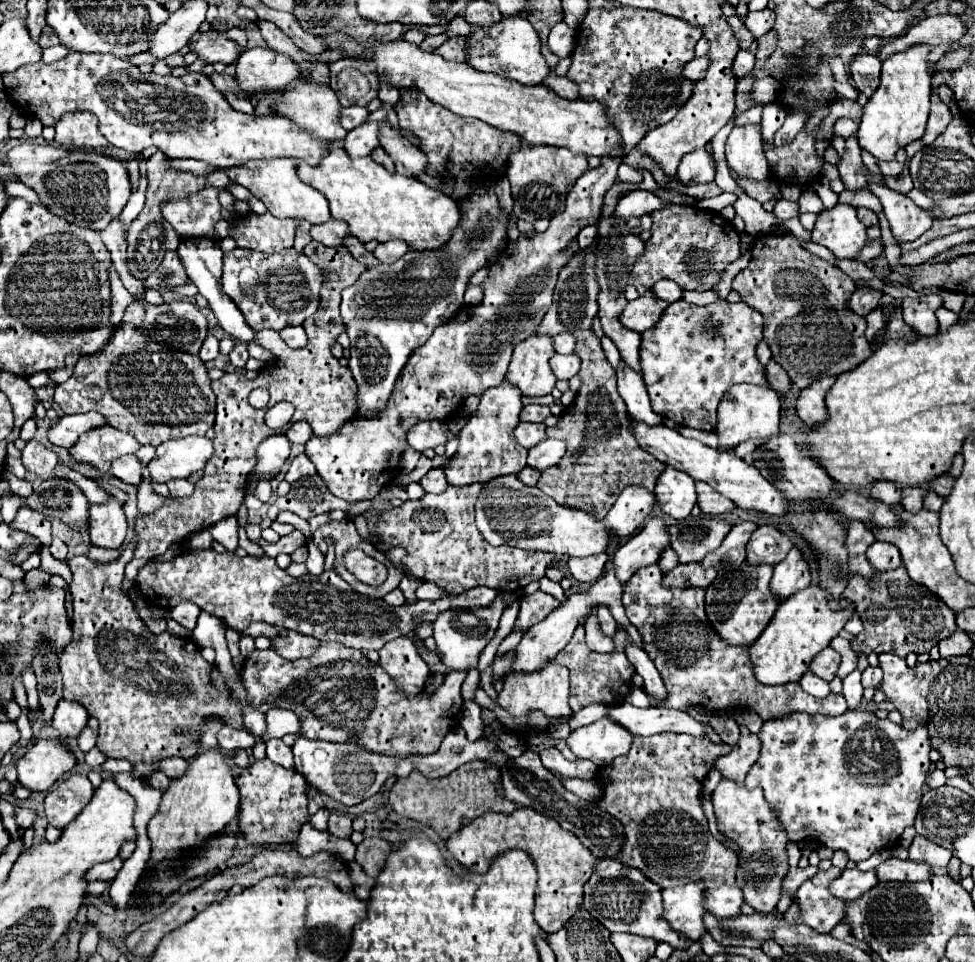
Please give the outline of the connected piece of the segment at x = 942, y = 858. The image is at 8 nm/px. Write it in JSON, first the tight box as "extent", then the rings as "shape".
{"extent":[908,835,952,867],"shape":[[[920,835],[914,837],[908,853],[910,853],[910,859],[914,863],[926,863],[930,867],[934,867],[934,865],[944,867],[952,859],[950,851],[944,851],[944,847],[938,847],[936,843],[932,843],[932,841],[928,841],[928,839],[920,837]]]}

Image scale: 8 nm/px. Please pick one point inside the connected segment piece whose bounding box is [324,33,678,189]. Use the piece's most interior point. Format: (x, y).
(538, 115)

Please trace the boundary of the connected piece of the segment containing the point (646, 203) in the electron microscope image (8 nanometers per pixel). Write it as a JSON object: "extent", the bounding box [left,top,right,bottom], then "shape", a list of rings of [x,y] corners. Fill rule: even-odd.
{"extent":[614,189,670,221],"shape":[[[636,189],[636,191],[630,191],[628,195],[624,195],[614,211],[614,215],[622,217],[624,221],[632,219],[632,217],[640,217],[644,213],[652,213],[660,207],[666,207],[670,205],[668,201],[662,201],[660,197],[656,197],[654,193],[650,191],[642,191],[642,189]]]}

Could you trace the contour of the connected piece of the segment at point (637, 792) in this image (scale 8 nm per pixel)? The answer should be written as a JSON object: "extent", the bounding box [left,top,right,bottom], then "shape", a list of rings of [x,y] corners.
{"extent":[596,733,744,917],"shape":[[[658,733],[650,737],[634,737],[628,755],[616,757],[612,763],[600,767],[596,771],[596,781],[602,785],[602,795],[596,805],[616,817],[624,825],[624,845],[620,849],[618,859],[634,869],[640,869],[652,883],[662,889],[680,885],[680,877],[688,877],[690,881],[704,881],[704,907],[712,911],[716,917],[732,917],[740,913],[744,903],[740,887],[736,887],[736,867],[738,855],[728,849],[722,841],[718,841],[710,829],[708,819],[702,809],[702,783],[712,769],[714,759],[732,751],[726,743],[712,743],[708,737],[692,737],[684,733]]]}

